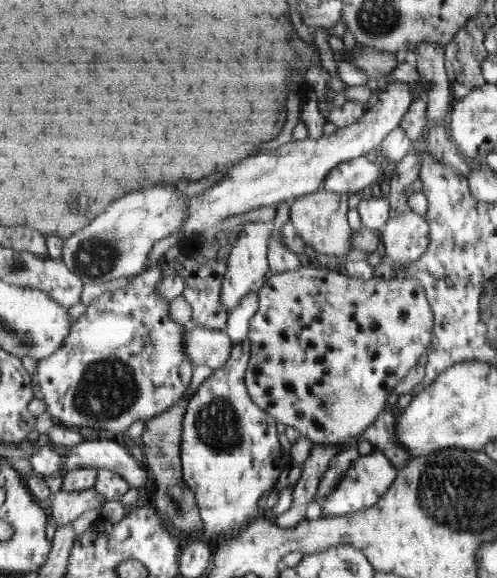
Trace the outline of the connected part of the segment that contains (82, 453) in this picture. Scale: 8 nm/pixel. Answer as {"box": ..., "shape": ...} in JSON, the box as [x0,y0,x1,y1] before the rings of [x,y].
{"box":[64,440,148,487],"shape":[[[102,440],[83,441],[70,449],[70,454],[64,460],[64,475],[75,469],[107,469],[120,472],[131,487],[146,487],[148,471],[143,470],[143,466],[134,459],[136,454],[130,455],[126,448],[120,443],[104,445]]]}

